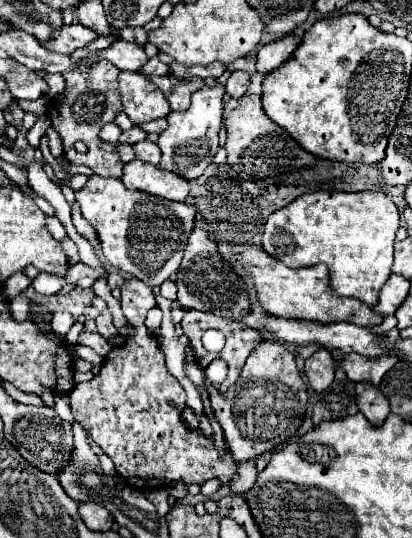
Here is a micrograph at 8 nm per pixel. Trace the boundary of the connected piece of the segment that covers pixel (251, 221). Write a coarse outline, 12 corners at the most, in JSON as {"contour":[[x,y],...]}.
{"contour":[[259,95],[225,119],[235,173],[201,175],[187,203],[211,239],[261,235],[309,191],[347,191]]}

